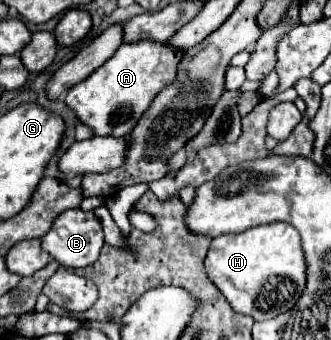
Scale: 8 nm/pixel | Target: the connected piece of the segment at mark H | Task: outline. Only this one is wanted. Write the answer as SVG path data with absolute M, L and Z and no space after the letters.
M285 222L263 224L239 234L221 234L213 238L205 270L231 308L251 316L255 322L271 320L293 310L307 284L307 262L299 232Z

